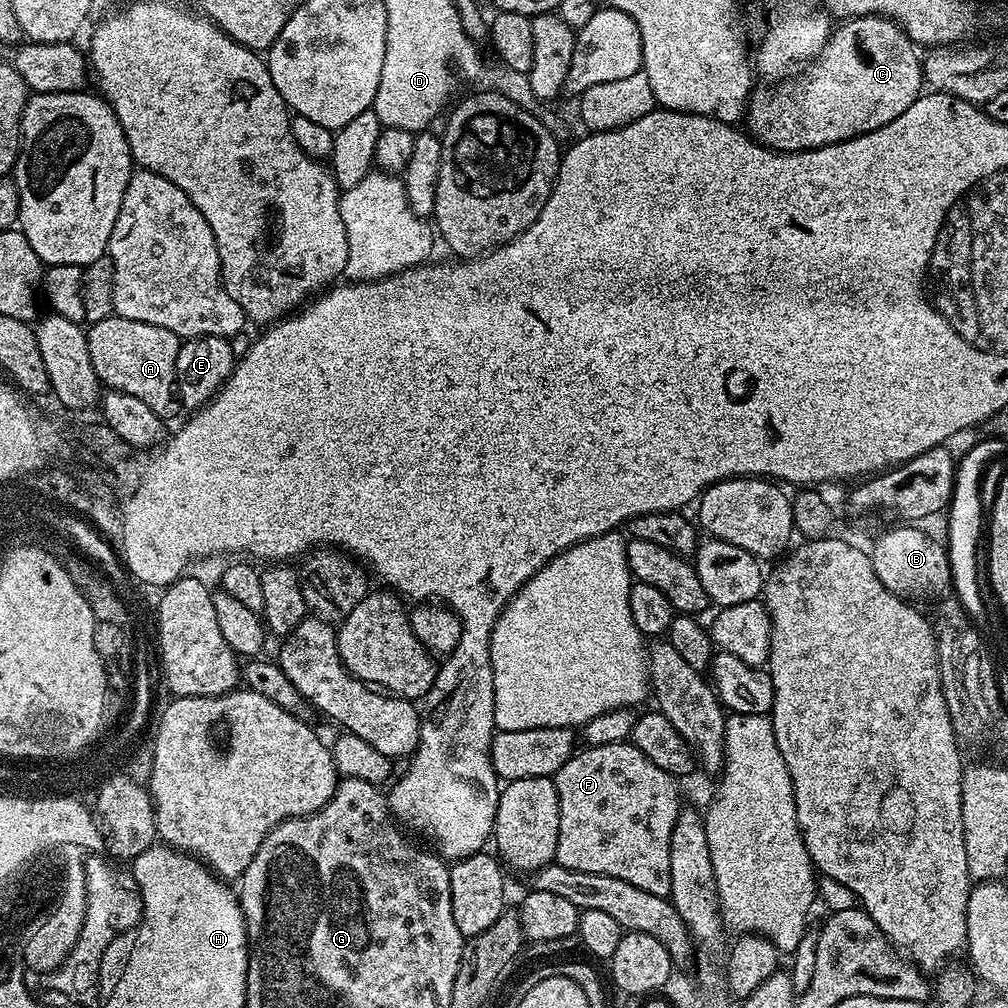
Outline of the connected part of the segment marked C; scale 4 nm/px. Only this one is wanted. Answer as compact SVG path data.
M857 16L851 17L841 24L843 24L841 27L839 25L836 29L833 29L827 43L824 44L822 50L818 52L814 59L809 61L795 75L794 79L796 81L787 81L783 86L780 86L785 86L784 88L776 91L762 90L753 97L752 95L749 97L744 122L747 122L749 128L747 128L747 131L757 143L778 152L805 152L807 149L820 149L822 146L840 144L842 141L848 141L852 137L858 137L863 133L873 132L884 125L888 125L894 118L898 118L900 114L904 114L922 94L924 88L923 63L920 54L917 54L919 51L909 36L905 34L904 29L896 21L885 16Z

